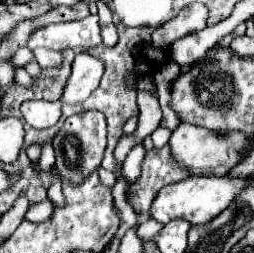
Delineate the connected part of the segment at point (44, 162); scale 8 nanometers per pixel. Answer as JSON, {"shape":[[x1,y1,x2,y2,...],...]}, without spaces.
{"shape":[[44,145,42,147,42,157,38,161,38,167,46,173,52,173,54,175,54,149,52,145]]}

